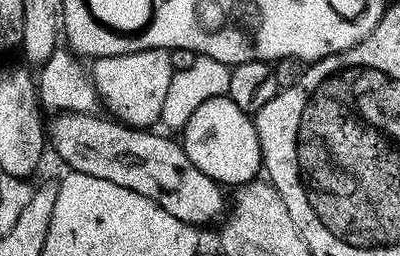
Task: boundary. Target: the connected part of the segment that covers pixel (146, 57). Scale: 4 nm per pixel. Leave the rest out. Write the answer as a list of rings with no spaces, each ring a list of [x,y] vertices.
[[[147,49],[130,55],[101,57],[93,65],[90,75],[97,96],[110,107],[111,114],[133,128],[151,128],[160,121],[162,104],[175,72],[167,50]]]

